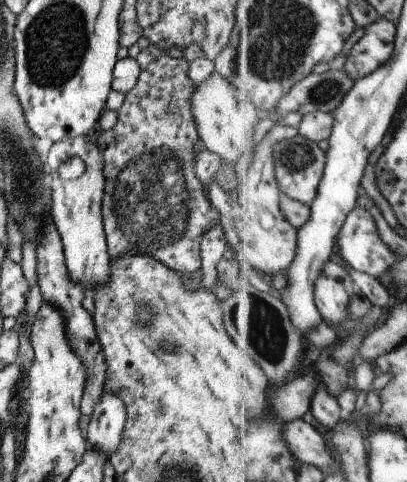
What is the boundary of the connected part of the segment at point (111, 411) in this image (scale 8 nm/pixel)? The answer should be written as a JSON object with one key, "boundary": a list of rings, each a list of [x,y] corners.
{"boundary":[[[103,390],[100,401],[94,405],[90,415],[87,445],[104,455],[112,455],[122,441],[126,419],[127,407],[120,395]]]}

